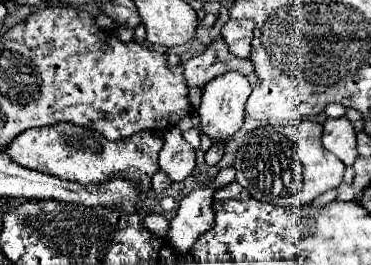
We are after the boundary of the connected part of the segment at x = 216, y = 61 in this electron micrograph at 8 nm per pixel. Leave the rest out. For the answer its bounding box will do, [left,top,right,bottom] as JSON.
[182,38,254,88]

